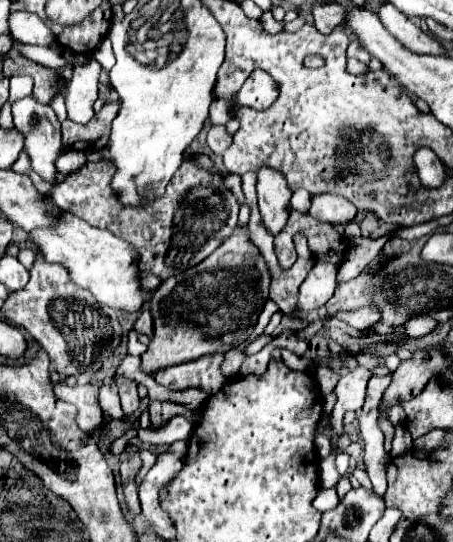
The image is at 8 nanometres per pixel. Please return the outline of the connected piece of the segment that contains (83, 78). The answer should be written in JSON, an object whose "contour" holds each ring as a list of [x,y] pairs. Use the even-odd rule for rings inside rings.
{"contour":[[[88,57],[84,65],[74,67],[74,77],[66,87],[66,109],[68,119],[76,123],[88,123],[94,117],[94,101],[98,99],[98,77],[100,63],[94,57]]]}

